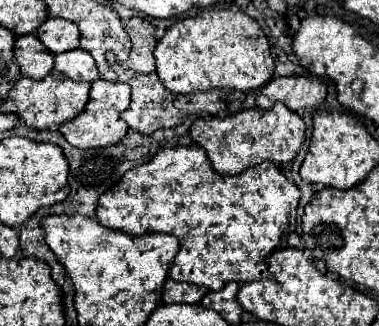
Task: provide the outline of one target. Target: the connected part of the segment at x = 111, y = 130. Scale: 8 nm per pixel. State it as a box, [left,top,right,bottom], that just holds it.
[60,79,130,149]

